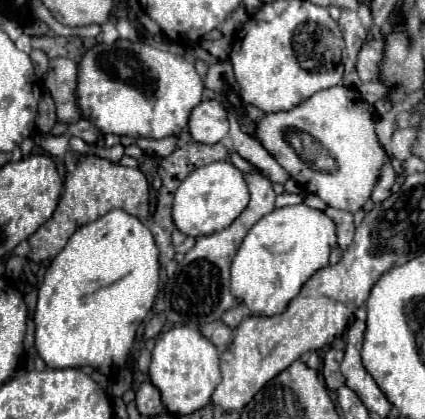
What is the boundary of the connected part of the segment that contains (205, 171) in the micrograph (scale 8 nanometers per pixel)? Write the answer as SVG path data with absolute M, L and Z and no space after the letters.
M211 162L207 166L199 166L199 170L193 170L179 184L179 190L175 190L173 198L171 218L179 232L185 236L201 238L227 228L247 208L247 202L249 190L243 174L229 162Z

